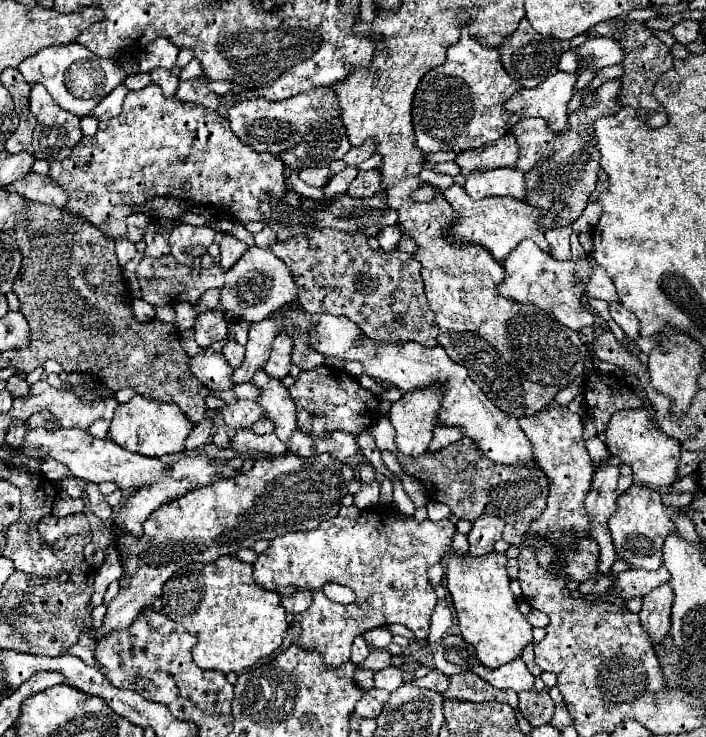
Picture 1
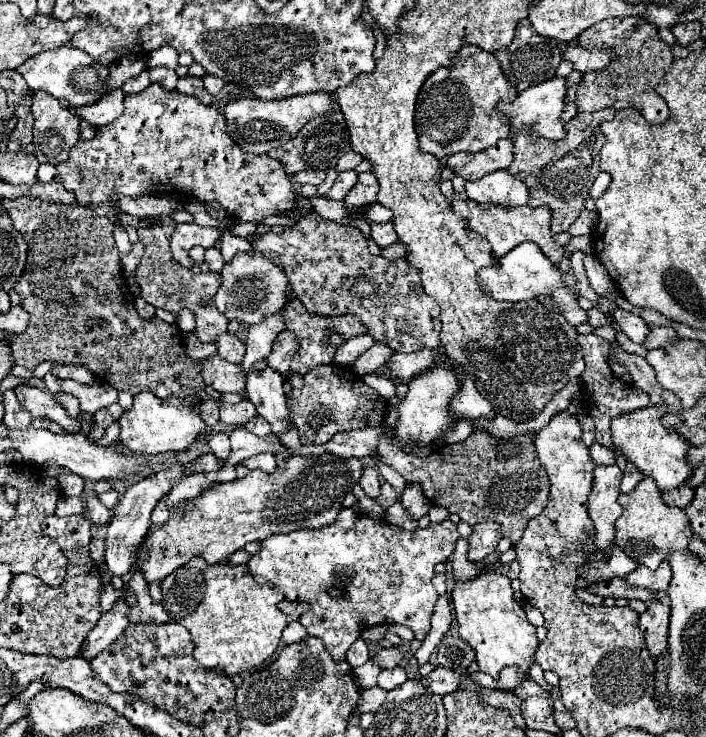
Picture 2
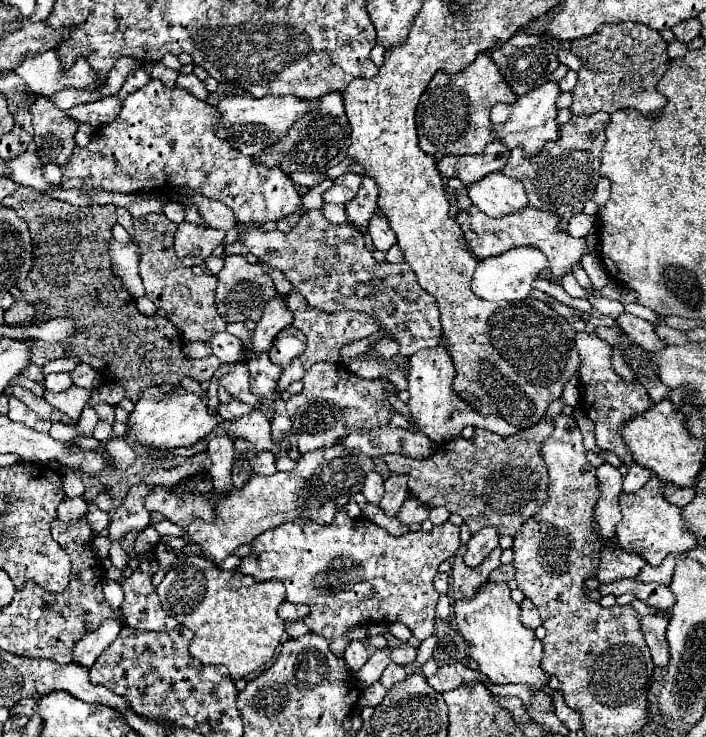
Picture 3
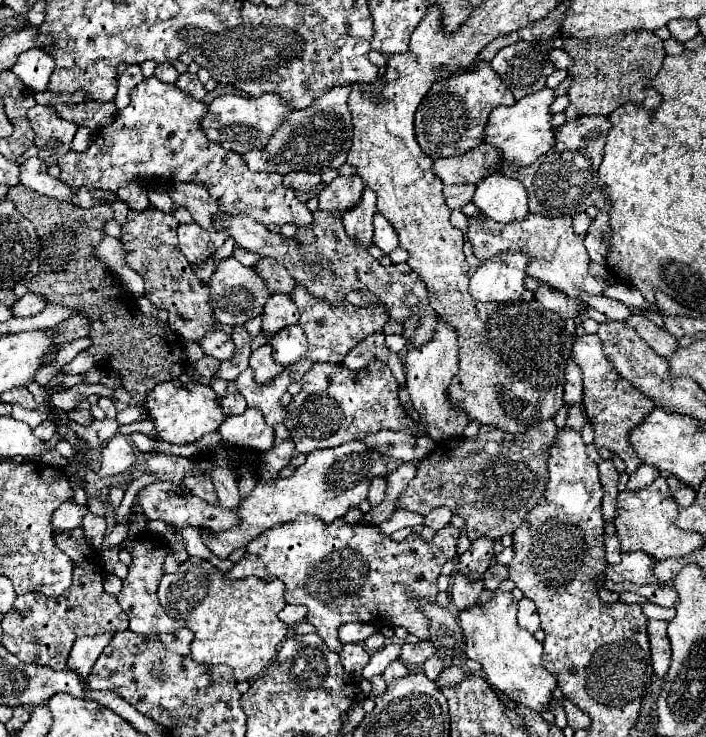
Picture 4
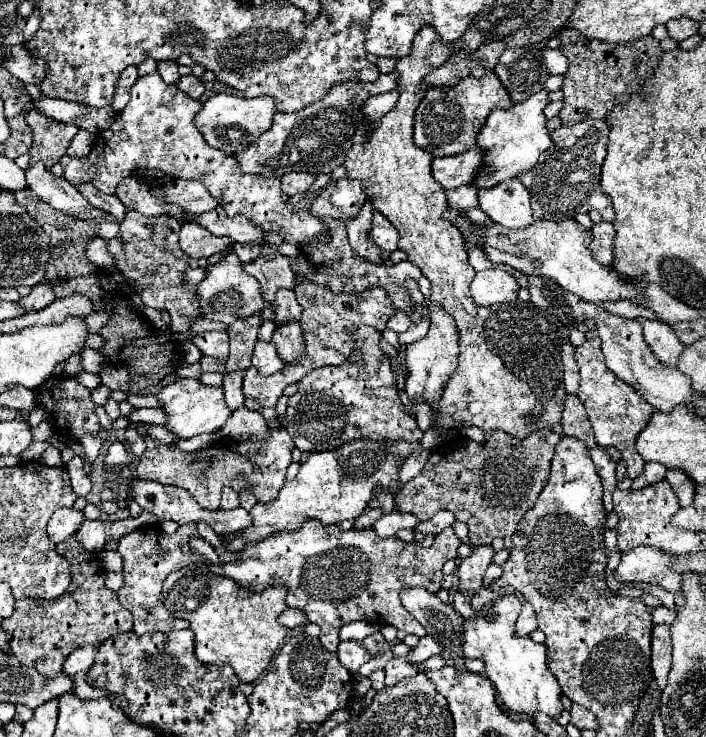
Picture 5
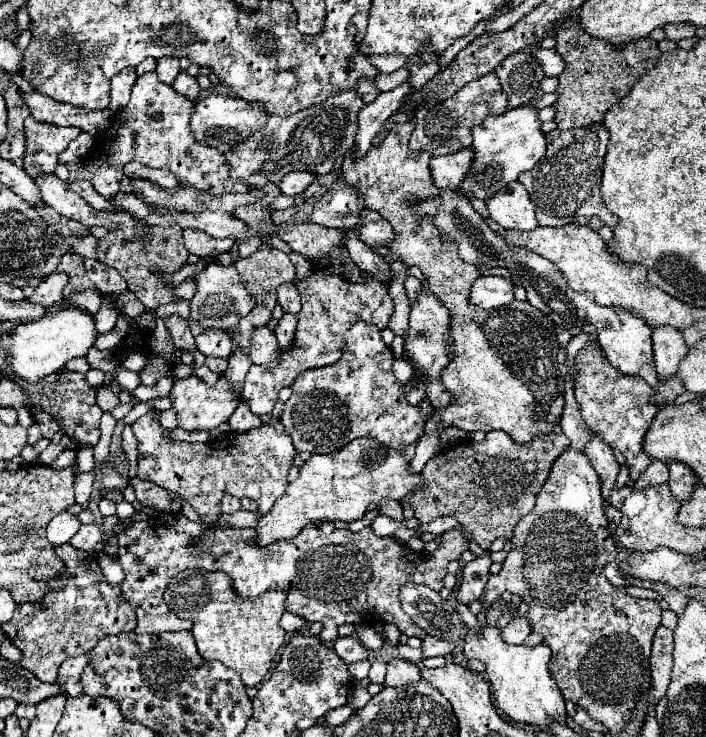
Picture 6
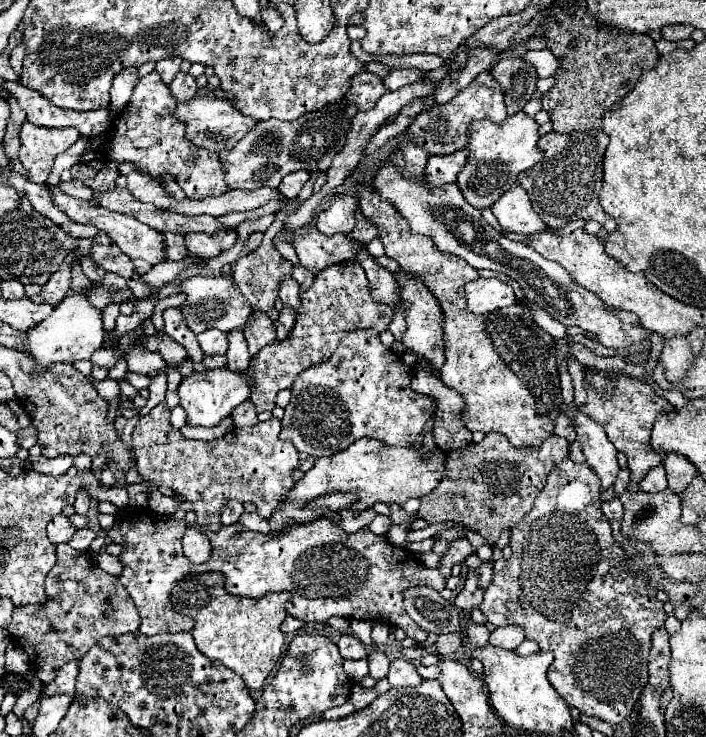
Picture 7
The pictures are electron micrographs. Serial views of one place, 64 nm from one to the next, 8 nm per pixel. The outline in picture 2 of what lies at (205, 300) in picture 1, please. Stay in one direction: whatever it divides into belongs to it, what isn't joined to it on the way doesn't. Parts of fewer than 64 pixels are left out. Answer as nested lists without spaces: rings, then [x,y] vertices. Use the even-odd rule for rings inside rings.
[[[184,308],[178,312],[176,324],[182,333],[192,332],[195,326],[194,315]]]

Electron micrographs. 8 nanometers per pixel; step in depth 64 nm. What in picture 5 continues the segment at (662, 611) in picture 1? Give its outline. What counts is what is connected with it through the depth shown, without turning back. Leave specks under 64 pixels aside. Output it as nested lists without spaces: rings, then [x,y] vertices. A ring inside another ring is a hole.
[[[656,624],[652,630],[652,672],[658,682],[658,692],[666,688],[672,666],[672,636],[666,624]]]

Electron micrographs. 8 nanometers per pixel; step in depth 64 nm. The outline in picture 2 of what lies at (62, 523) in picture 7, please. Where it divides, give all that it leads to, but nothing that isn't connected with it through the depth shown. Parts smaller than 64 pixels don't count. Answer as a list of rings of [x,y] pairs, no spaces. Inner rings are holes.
[[[62,496],[58,502],[58,508],[56,508],[56,516],[72,516],[72,514],[84,514],[82,498]]]

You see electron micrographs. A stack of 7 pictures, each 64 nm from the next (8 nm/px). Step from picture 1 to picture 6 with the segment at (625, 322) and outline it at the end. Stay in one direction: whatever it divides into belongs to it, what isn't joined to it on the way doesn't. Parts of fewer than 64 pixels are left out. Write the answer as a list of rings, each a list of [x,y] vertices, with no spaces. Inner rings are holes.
[[[652,328],[652,344],[654,344],[654,362],[658,374],[676,376],[680,360],[688,354],[688,346],[682,334],[674,328]]]

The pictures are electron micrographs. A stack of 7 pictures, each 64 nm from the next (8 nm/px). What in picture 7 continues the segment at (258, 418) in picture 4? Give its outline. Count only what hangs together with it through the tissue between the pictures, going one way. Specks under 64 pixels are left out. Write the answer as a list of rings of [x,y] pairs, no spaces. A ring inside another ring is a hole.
[[[246,400],[246,402],[240,404],[236,410],[232,410],[232,418],[234,418],[234,424],[236,424],[238,428],[256,424],[258,418],[256,418],[256,410],[254,410],[252,400]]]

